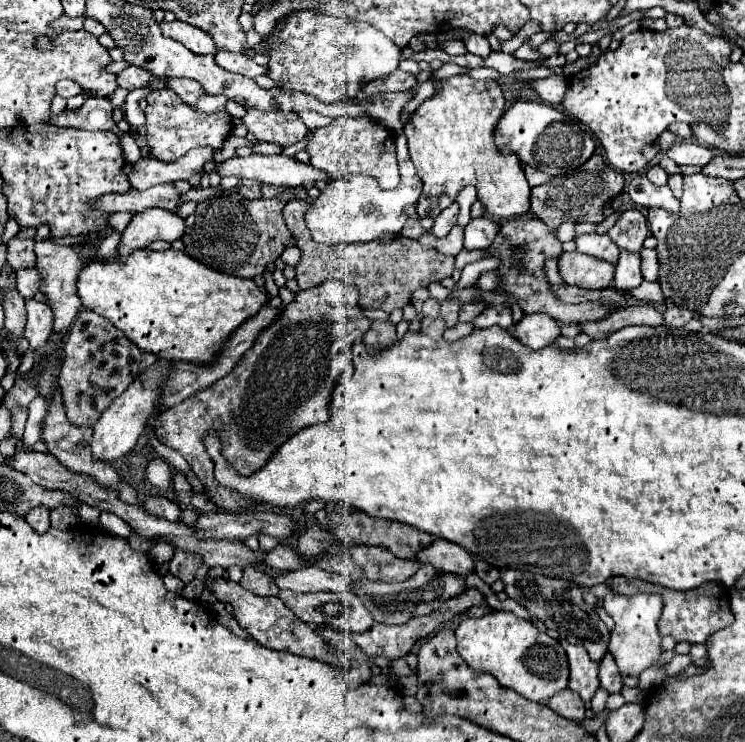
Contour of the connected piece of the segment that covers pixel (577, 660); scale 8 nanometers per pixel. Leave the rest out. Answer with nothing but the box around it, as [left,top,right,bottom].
[561,638,599,702]

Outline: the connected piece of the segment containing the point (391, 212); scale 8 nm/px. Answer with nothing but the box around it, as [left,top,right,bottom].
[307,134,421,244]

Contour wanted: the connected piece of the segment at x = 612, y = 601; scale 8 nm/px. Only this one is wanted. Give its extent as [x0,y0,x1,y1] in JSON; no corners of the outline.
[603,592,663,676]

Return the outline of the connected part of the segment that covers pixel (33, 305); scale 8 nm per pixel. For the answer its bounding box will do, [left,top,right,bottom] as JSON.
[25,298,53,348]

